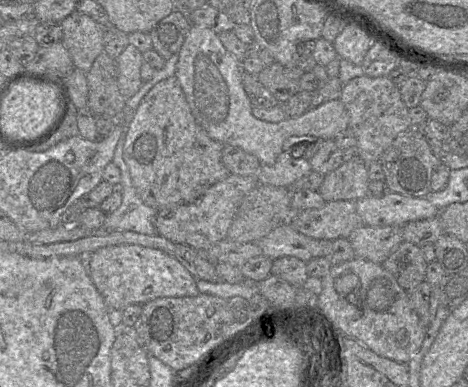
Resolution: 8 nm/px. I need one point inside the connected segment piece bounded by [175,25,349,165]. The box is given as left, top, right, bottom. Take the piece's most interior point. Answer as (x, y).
(211, 78)

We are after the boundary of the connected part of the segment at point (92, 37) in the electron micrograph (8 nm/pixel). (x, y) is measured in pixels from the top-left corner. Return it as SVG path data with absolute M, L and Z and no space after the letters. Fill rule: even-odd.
M74 11L64 18L60 25L63 30L62 43L69 52L74 67L87 73L97 56L104 51L105 29L90 16L78 11Z

